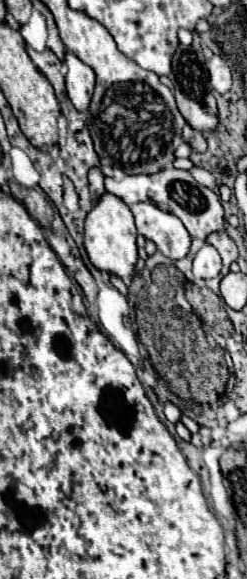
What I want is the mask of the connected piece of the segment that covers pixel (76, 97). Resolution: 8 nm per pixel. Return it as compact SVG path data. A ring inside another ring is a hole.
M65 52L65 66L67 66L67 96L79 112L87 112L89 100L95 88L95 72L81 62L73 52Z

